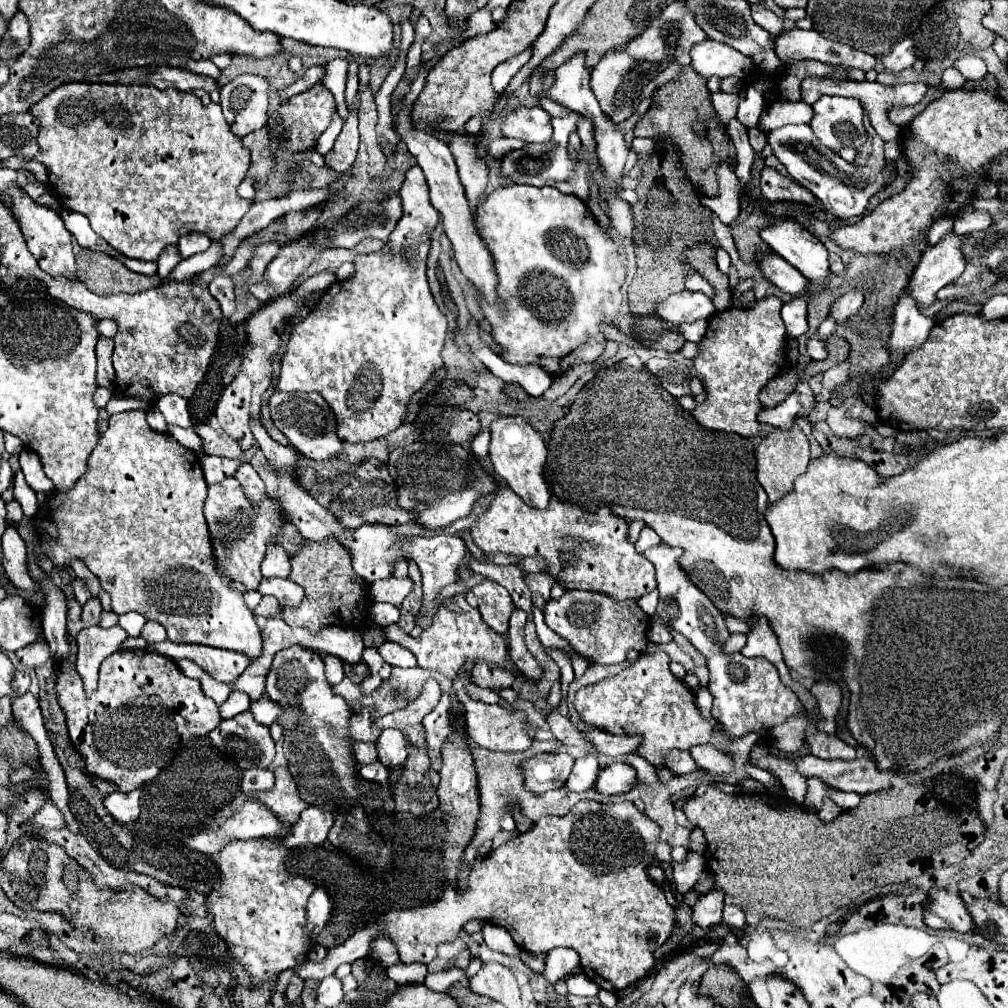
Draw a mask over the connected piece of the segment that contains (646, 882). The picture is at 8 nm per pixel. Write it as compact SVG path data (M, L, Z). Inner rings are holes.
M582 800L582 802L578 802L578 804L576 804L566 816L562 816L562 818L560 818L560 816L544 816L544 818L540 818L528 832L514 836L512 840L508 840L506 844L502 844L500 848L496 848L484 862L474 864L474 868L472 868L470 874L468 874L468 886L466 886L464 890L462 890L462 888L454 888L454 886L446 886L444 894L442 894L440 900L434 902L434 904L420 906L420 908L410 908L410 910L390 910L378 924L374 924L374 926L370 926L370 928L364 928L364 930L358 930L358 932L352 934L346 942L342 942L342 944L330 948L328 954L326 954L326 958L324 958L322 962L306 960L306 962L294 966L294 968L290 968L290 970L284 970L284 972L278 976L278 982L276 982L276 988L274 988L276 992L272 992L270 998L274 998L276 994L278 994L278 998L286 998L286 986L290 984L290 978L292 978L292 976L300 976L302 980L324 980L326 976L334 974L334 970L336 970L340 964L344 964L344 962L352 964L354 960L364 958L364 956L368 954L368 944L370 944L370 940L376 938L378 934L384 934L384 936L388 936L390 940L396 942L398 952L400 952L400 960L402 960L404 964L412 964L412 962L428 964L428 962L432 962L432 958L436 956L436 948L438 948L438 944L454 940L454 938L458 936L458 932L462 930L462 926L464 926L468 920L482 920L482 922L490 922L490 924L496 924L496 926L506 928L506 930L510 932L510 936L514 938L514 942L516 942L522 950L526 950L526 952L530 952L530 954L548 954L548 952L550 952L552 948L556 948L556 946L572 948L572 950L578 952L578 956L580 956L580 966L582 966L584 974L586 974L588 978L592 978L592 982L596 982L596 984L598 984L600 988L604 988L604 990L618 992L618 990L622 990L622 988L634 984L634 982L640 980L642 976L646 976L646 972L654 966L654 956L652 956L654 950L660 948L660 946L670 938L670 934L672 934L672 930L674 930L674 922L676 922L676 920L674 920L674 908L672 908L672 906L668 904L668 900L666 900L664 886L658 886L658 884L648 876L648 868L650 868L650 866L664 864L664 862L666 862L666 864L672 864L672 860L670 860L670 844L660 842L658 836L660 836L660 826L658 826L656 822L652 822L646 814L638 812L638 810L634 808L632 802L598 804L598 802Z

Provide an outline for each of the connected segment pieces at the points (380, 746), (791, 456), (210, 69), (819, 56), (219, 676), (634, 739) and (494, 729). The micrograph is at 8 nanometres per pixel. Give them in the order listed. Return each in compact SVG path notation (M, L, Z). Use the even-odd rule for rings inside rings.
M386 728L382 730L376 742L379 760L386 766L402 766L408 758L408 744L400 730Z
M794 418L790 430L774 430L760 442L760 446L756 448L756 478L768 494L768 504L774 504L776 500L792 492L792 482L806 472L810 460L809 441L798 426L798 418Z
M188 60L188 70L200 76L210 76L214 80L218 80L222 76L222 70L218 66L214 66L212 60Z
M798 28L784 30L780 36L774 38L774 50L776 56L786 64L794 60L820 60L824 64L860 68L864 72L872 70L876 64L874 56L826 40L816 30L798 30Z
M164 640L164 642L156 642L152 646L148 644L148 650L150 648L158 650L160 654L164 654L172 660L188 658L188 660L196 662L198 666L202 666L214 680L224 682L224 684L236 682L236 678L250 664L248 656L244 656L244 654L236 654L236 652L220 650L220 648L210 648L204 644L174 644L170 640Z
M588 730L588 732L582 732L582 736L590 744L594 744L600 754L606 754L612 758L636 752L636 748L640 746L638 736L612 736L612 734L600 732L600 730Z
M466 660L462 672L458 672L458 678L452 682L452 692L464 704L464 710L466 710L466 732L476 740L476 744L480 744L482 748L494 750L494 752L522 752L522 750L526 750L532 742L532 734L526 730L524 716L520 712L516 712L514 708L508 708L508 706L500 706L500 704L478 702L466 694L464 686L472 674L470 672L472 668L474 668L474 662Z

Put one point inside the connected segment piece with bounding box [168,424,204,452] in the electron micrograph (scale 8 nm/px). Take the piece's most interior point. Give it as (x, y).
(187, 437)

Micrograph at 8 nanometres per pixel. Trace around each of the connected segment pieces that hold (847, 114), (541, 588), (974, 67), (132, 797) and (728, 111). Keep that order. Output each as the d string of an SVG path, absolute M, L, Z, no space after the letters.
M820 96L810 122L814 134L824 146L838 152L844 146L860 148L866 142L866 130L862 124L862 106L856 98L844 96Z
M526 574L526 584L532 592L540 592L548 600L554 580L550 578L550 574Z
M966 54L962 58L958 58L952 68L956 68L966 80L982 80L986 76L986 64L980 56L974 54Z
M136 788L132 792L112 792L104 798L104 806L106 810L112 814L112 818L126 826L126 824L132 824L138 820L140 816L140 806L142 806L142 790Z
M714 92L712 94L712 104L714 110L718 114L718 120L722 126L728 124L730 118L736 116L736 108L738 108L738 94L724 94L724 92Z

